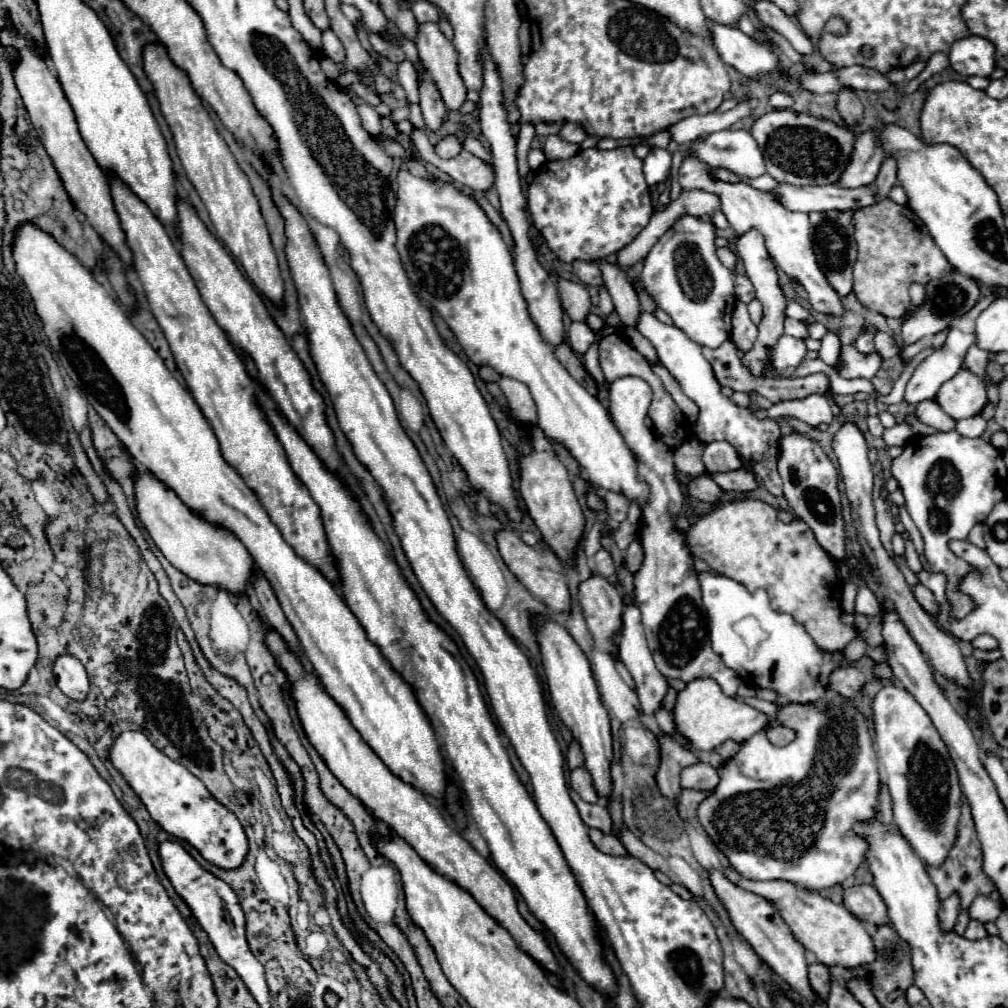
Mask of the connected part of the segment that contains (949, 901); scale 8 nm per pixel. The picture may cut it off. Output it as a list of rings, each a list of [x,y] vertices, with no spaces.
[[[951,895],[951,897],[947,897],[941,903],[941,909],[939,909],[939,927],[943,931],[951,931],[953,925],[955,925],[957,915],[959,915],[959,897]]]

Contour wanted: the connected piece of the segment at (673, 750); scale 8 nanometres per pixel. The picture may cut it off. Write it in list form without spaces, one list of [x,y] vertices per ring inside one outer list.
[[[667,733],[657,735],[659,745],[661,745],[661,765],[657,769],[655,781],[659,787],[659,793],[667,799],[673,801],[673,805],[679,805],[679,795],[681,795],[681,783],[679,783],[679,773],[687,765],[697,763],[697,755],[689,751],[685,745],[681,745],[677,739],[673,739]]]

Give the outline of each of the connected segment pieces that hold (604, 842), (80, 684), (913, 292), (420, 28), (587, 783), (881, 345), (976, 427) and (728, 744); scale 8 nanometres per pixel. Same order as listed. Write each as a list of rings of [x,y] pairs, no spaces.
[[[589,829],[589,839],[591,843],[607,853],[607,855],[627,855],[625,847],[621,847],[621,841],[615,837],[615,835],[605,835],[603,831],[597,831],[597,829]]]
[[[59,655],[53,665],[57,687],[71,699],[85,699],[89,691],[89,679],[83,663],[73,655]]]
[[[915,283],[915,285],[909,289],[909,295],[911,295],[911,301],[913,301],[913,305],[915,305],[915,307],[921,307],[921,305],[925,303],[925,299],[927,299],[925,287],[923,287],[923,285],[919,285],[919,283]]]
[[[417,23],[415,45],[419,59],[437,85],[447,109],[457,111],[465,101],[467,89],[457,75],[457,51],[453,43],[445,39],[437,23]]]
[[[577,767],[571,771],[571,777],[569,777],[569,785],[573,791],[579,793],[579,797],[587,803],[597,803],[599,797],[591,785],[591,775],[587,773],[585,767]]]
[[[877,331],[875,333],[875,349],[881,357],[889,359],[889,357],[895,357],[901,353],[901,347],[895,343],[895,339],[889,335],[889,333],[883,333],[883,331]]]
[[[981,415],[961,419],[961,421],[957,421],[957,427],[955,427],[957,433],[959,431],[985,431],[985,429],[987,429],[987,421]]]
[[[725,741],[725,743],[719,745],[715,751],[727,761],[727,759],[731,759],[731,757],[739,751],[739,743],[737,743],[737,741]]]

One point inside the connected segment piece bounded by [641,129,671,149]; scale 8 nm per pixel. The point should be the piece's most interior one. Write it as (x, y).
(661, 139)

